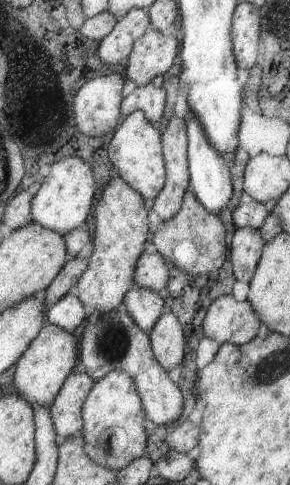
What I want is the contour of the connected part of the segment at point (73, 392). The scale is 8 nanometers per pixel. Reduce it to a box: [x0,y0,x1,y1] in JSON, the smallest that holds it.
[49,371,95,439]

